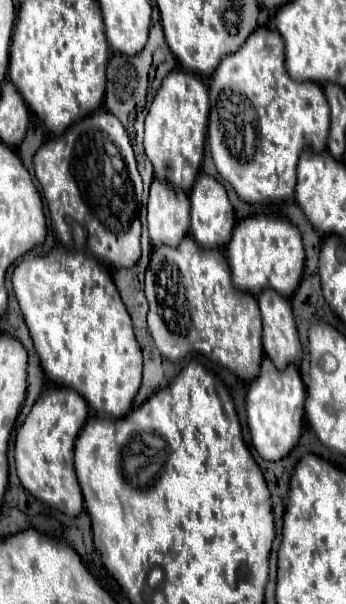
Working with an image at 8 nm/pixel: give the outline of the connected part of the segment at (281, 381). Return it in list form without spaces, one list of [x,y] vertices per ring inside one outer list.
[[[270,359],[262,361],[262,371],[248,389],[246,415],[252,445],[266,461],[280,461],[296,447],[302,433],[304,395],[304,385],[296,365],[288,365],[284,371],[278,371]]]

